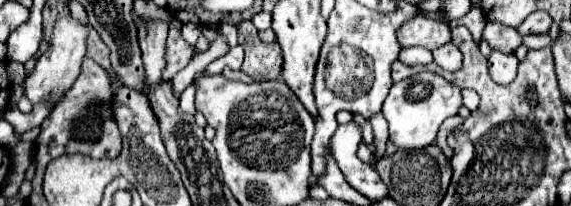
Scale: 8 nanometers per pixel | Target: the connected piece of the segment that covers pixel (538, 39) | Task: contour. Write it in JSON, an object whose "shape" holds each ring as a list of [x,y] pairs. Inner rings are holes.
{"shape":[[[545,33],[545,35],[527,35],[523,37],[523,45],[527,45],[529,49],[541,49],[545,45],[551,45],[551,37]]]}

